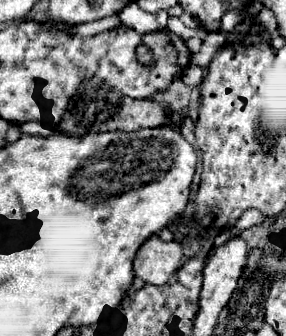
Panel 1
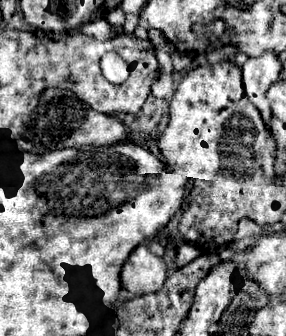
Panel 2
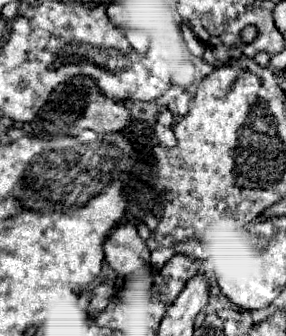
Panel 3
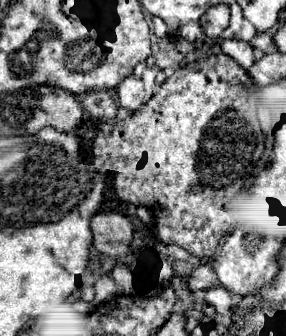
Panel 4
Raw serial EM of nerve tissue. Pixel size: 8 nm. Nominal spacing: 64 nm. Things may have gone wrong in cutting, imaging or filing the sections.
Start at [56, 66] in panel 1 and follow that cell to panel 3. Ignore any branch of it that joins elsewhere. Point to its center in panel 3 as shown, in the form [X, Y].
[48, 45]

